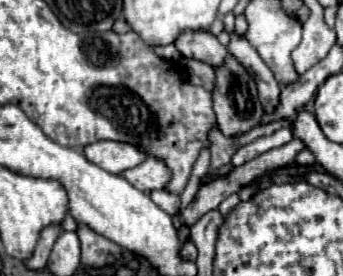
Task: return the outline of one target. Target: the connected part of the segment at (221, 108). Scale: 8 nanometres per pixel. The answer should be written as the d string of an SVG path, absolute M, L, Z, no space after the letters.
M234 56L226 58L226 64L216 68L216 90L212 92L214 98L214 112L218 118L218 128L224 136L236 136L252 130L262 120L262 106L258 100L258 90L254 78L246 72L242 64L234 60Z

